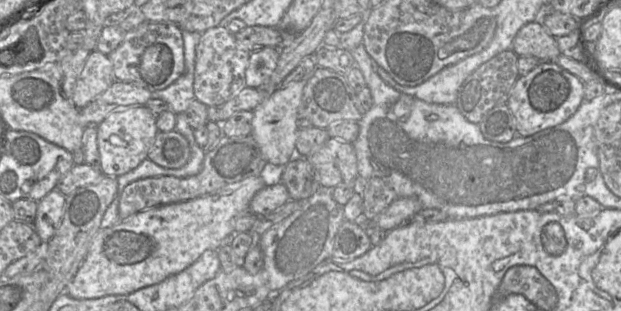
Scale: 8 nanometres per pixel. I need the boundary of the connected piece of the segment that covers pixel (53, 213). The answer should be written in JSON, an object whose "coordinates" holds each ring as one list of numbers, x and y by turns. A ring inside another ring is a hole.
{"coordinates":[[57,189,49,192,38,201,33,225,42,242,48,242,60,227,64,208,65,196]]}

